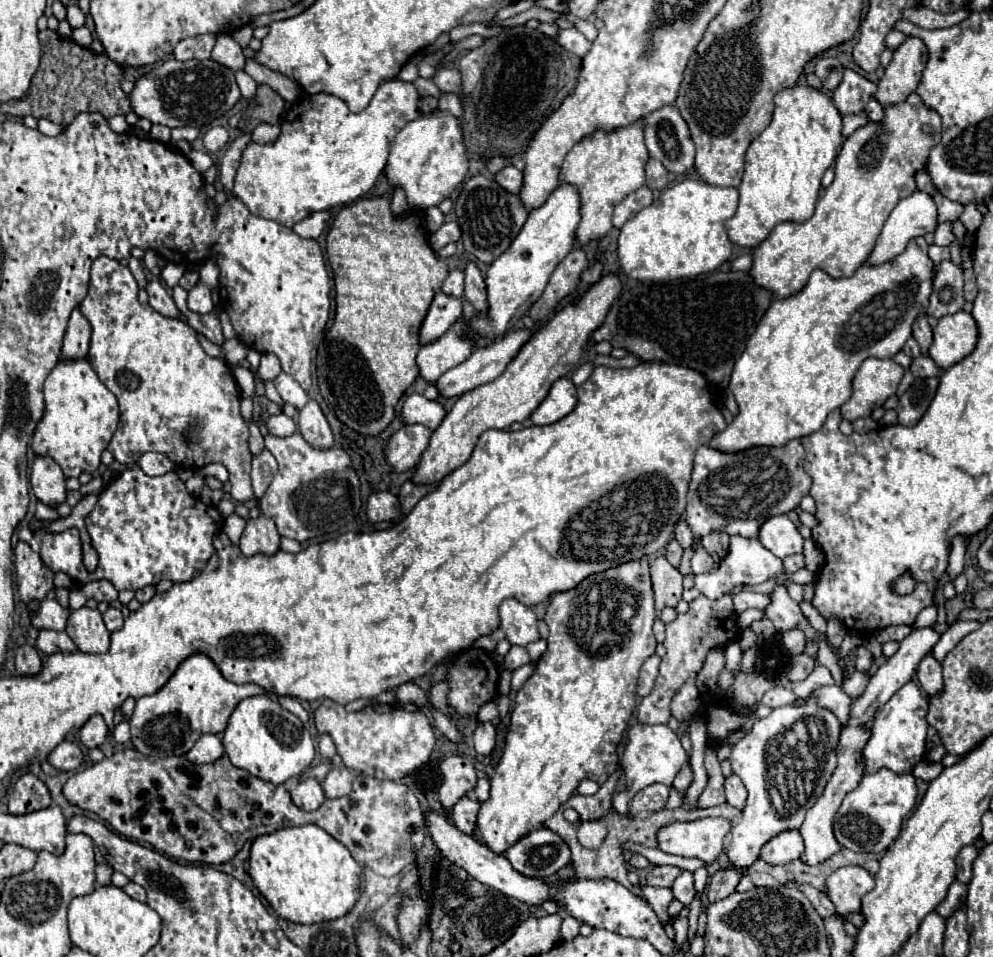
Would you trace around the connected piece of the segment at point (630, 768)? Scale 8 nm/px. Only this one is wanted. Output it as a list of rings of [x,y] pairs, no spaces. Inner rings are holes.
[[[635,724],[635,726],[631,726],[627,732],[627,746],[625,746],[625,752],[621,758],[621,766],[623,766],[625,778],[627,778],[627,790],[625,790],[625,794],[613,796],[613,808],[619,814],[625,814],[629,800],[639,790],[655,784],[655,782],[671,786],[677,772],[687,764],[689,764],[689,756],[685,752],[685,748],[681,746],[679,736],[669,726],[661,726],[661,724],[657,724],[657,726]]]

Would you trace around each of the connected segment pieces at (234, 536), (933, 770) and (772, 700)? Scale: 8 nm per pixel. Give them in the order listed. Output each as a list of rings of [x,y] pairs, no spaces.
[[[235,513],[225,518],[223,532],[229,536],[229,540],[231,540],[231,544],[233,544],[233,546],[237,546],[237,544],[239,544],[245,525],[246,520],[239,516],[235,516]]]
[[[919,762],[919,766],[913,768],[915,778],[923,778],[925,782],[931,782],[933,778],[937,778],[941,774],[943,766],[941,764],[931,764],[931,762]]]
[[[773,686],[771,690],[767,690],[761,698],[761,704],[769,706],[769,708],[775,708],[775,706],[785,706],[787,702],[793,702],[797,696],[787,690],[787,688],[779,688],[779,686]]]

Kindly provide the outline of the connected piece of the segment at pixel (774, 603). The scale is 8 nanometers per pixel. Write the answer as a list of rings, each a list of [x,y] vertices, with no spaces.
[[[777,584],[775,590],[771,592],[771,606],[767,606],[765,616],[775,624],[777,630],[801,630],[807,638],[807,642],[819,642],[819,634],[815,628],[809,624],[805,614],[801,612],[801,606],[789,598],[785,586]]]

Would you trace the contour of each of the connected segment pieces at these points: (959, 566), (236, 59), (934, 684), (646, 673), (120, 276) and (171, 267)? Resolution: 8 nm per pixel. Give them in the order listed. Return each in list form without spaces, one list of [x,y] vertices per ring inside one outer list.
[[[953,536],[951,542],[951,552],[949,552],[949,568],[947,574],[953,580],[957,574],[961,574],[965,562],[965,538],[963,536]]]
[[[217,34],[217,40],[215,40],[215,48],[213,48],[213,54],[211,58],[231,70],[241,70],[245,66],[245,56],[243,56],[243,50],[241,46],[231,38],[231,34]]]
[[[929,652],[917,666],[917,680],[923,688],[925,694],[935,694],[935,690],[939,690],[939,686],[943,686],[943,678],[941,678],[941,664],[933,658],[933,654]]]
[[[653,654],[651,658],[645,660],[645,664],[641,668],[641,674],[639,674],[639,688],[637,688],[639,696],[647,696],[653,690],[657,670],[659,670],[659,662],[661,662],[661,658],[657,654]]]
[[[99,256],[99,258],[93,262],[93,266],[91,266],[89,292],[87,292],[85,300],[79,304],[79,310],[85,314],[85,318],[89,320],[91,328],[93,328],[93,334],[91,334],[91,348],[89,348],[87,360],[91,362],[91,366],[93,366],[93,370],[97,372],[99,380],[101,380],[101,382],[103,382],[103,384],[117,396],[117,400],[119,400],[121,420],[119,420],[119,428],[117,428],[115,436],[113,436],[111,442],[109,442],[109,452],[115,456],[115,460],[121,462],[121,464],[125,464],[125,466],[133,466],[133,464],[137,464],[137,460],[141,458],[141,454],[153,450],[153,452],[161,452],[161,454],[165,454],[175,466],[179,466],[179,468],[187,468],[187,470],[189,470],[189,468],[199,470],[199,468],[203,468],[205,464],[219,462],[219,464],[223,464],[223,466],[229,470],[231,498],[233,498],[235,502],[241,502],[241,504],[251,502],[251,500],[255,498],[255,494],[253,494],[253,488],[251,488],[251,476],[249,476],[249,472],[251,472],[249,424],[247,424],[247,422],[243,420],[243,416],[241,416],[241,408],[239,408],[239,402],[241,402],[241,390],[239,390],[239,386],[237,386],[237,382],[235,382],[235,378],[233,378],[233,372],[231,372],[229,364],[225,364],[221,358],[213,358],[213,356],[205,354],[205,350],[201,348],[201,344],[199,344],[199,340],[197,340],[195,330],[193,330],[189,324],[185,324],[185,322],[179,320],[179,318],[165,318],[165,316],[161,316],[159,312],[155,312],[149,304],[143,306],[143,304],[137,300],[137,282],[135,282],[131,270],[129,270],[127,266],[123,266],[123,264],[119,264],[117,260],[107,258],[107,256]]]
[[[169,262],[169,264],[161,270],[161,278],[165,280],[165,284],[167,284],[169,288],[173,288],[173,286],[179,282],[181,276],[183,276],[183,266],[173,264],[173,262]]]

